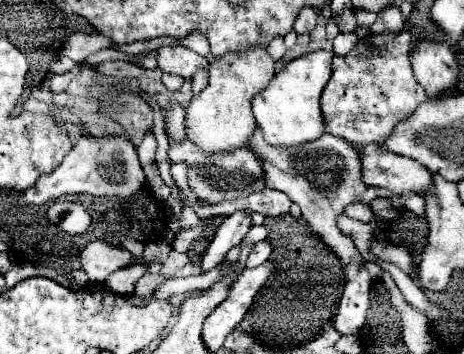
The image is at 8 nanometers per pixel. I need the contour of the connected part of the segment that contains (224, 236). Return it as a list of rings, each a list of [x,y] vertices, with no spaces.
[[[236,211],[224,219],[224,223],[218,227],[206,255],[202,257],[202,271],[210,271],[220,261],[224,261],[224,255],[242,241],[242,237],[252,227],[252,221],[246,211]]]

